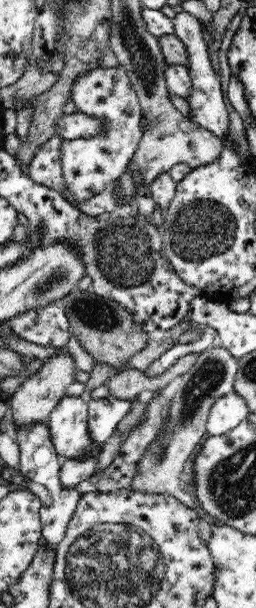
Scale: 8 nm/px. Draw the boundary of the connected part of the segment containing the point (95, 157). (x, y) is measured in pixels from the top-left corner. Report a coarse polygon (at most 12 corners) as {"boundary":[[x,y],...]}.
{"boundary":[[126,69],[72,86],[79,112],[111,124],[62,144],[76,201],[124,176],[143,111]]}

